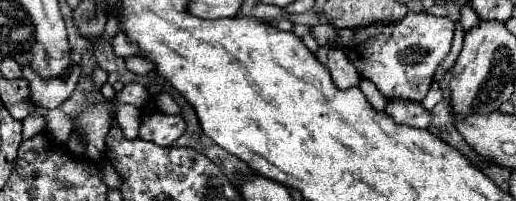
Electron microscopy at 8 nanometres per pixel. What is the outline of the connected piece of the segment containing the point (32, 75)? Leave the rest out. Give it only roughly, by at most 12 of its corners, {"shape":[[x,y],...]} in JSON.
{"shape":[[29,64],[21,72],[33,104],[57,108],[77,80],[41,78]]}

